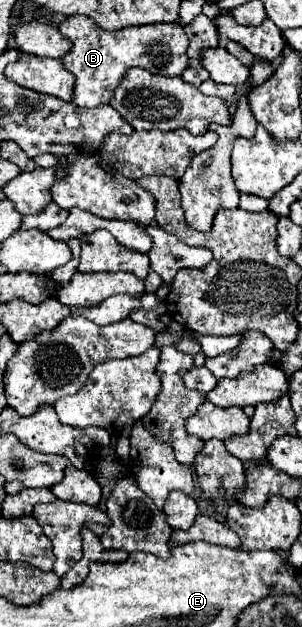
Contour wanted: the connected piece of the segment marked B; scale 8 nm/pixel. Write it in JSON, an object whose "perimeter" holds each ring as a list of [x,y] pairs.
{"perimeter":[[[67,16],[57,28],[69,42],[71,50],[61,58],[63,66],[75,76],[73,104],[95,108],[111,100],[111,90],[117,88],[123,74],[133,68],[145,68],[159,76],[181,76],[189,66],[187,34],[181,24],[143,24],[105,32],[87,16]]]}

